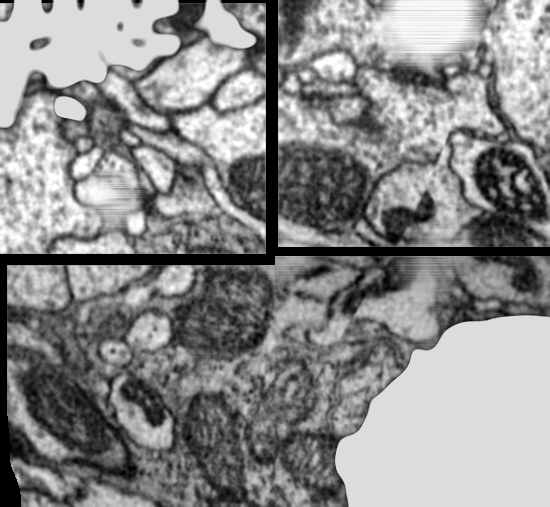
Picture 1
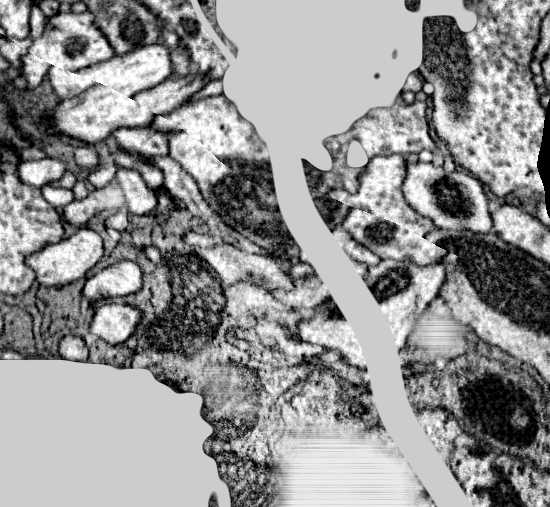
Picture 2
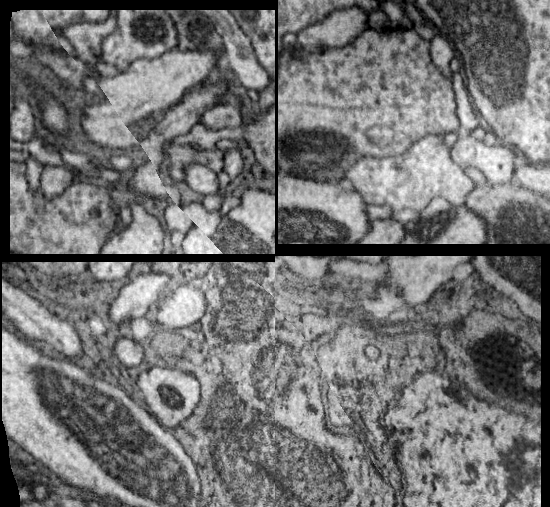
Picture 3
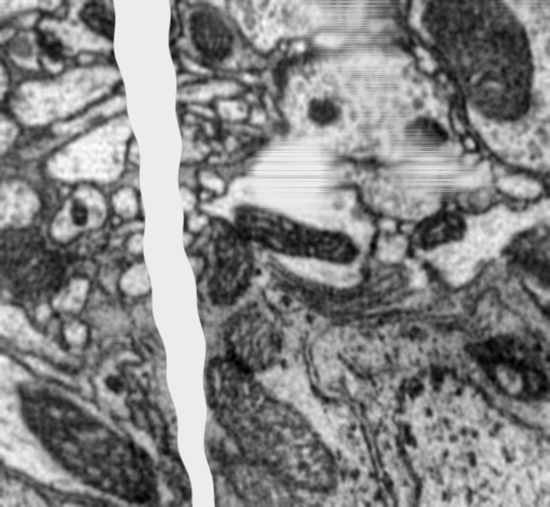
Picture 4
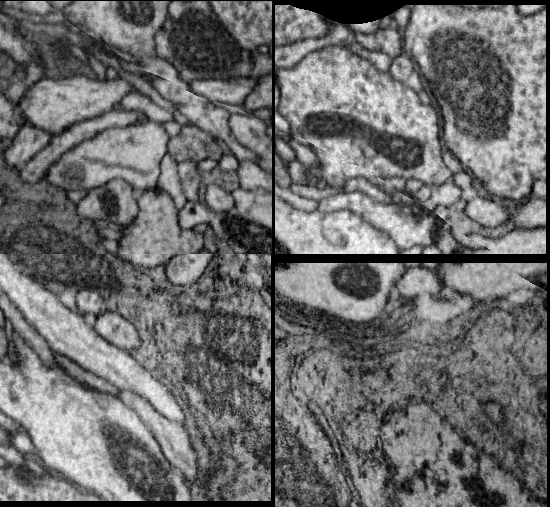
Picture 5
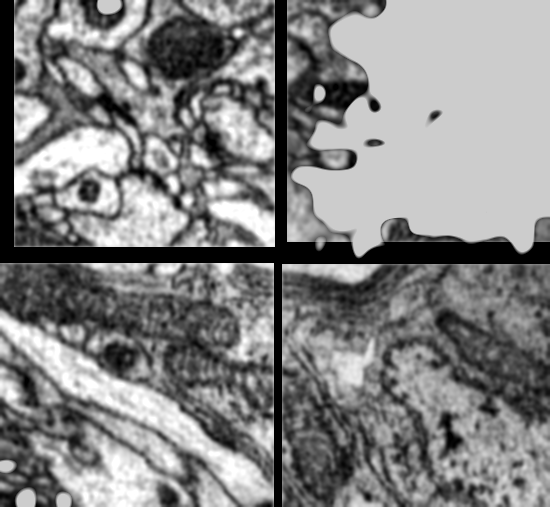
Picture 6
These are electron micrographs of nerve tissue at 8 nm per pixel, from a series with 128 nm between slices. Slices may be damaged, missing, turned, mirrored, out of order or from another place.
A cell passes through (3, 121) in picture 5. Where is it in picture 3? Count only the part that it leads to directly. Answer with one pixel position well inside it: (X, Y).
(22, 120)

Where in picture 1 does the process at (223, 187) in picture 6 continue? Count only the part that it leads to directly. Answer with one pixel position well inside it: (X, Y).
(162, 169)

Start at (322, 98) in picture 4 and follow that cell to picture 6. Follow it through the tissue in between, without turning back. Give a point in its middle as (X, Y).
(350, 85)

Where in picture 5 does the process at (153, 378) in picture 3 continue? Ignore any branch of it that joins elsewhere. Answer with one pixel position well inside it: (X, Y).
(172, 437)

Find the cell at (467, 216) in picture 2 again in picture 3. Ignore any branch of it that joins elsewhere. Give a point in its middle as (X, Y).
(498, 163)

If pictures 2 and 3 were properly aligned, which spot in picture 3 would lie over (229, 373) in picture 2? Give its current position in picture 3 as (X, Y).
(278, 357)

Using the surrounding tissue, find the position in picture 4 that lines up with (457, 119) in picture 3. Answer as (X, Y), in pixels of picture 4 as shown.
(455, 135)

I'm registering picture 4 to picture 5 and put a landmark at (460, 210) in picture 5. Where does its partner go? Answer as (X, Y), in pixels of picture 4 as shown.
(477, 181)

